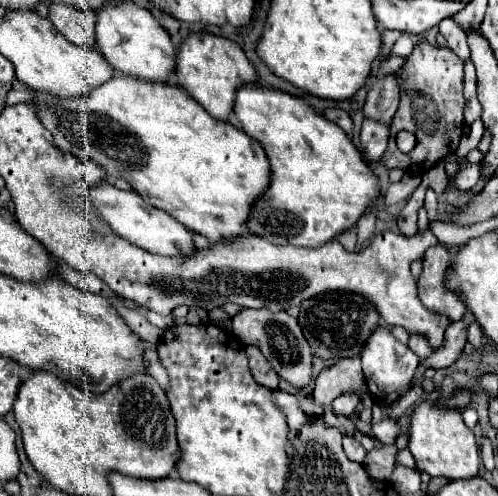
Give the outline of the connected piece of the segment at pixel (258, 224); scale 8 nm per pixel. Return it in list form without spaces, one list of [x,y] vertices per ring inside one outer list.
[[[243,86],[237,92],[235,116],[241,122],[243,132],[261,142],[273,170],[265,198],[257,200],[251,212],[249,220],[251,234],[273,240],[275,244],[317,248],[333,240],[341,232],[355,228],[357,220],[379,200],[379,196],[383,196],[375,172],[369,168],[365,156],[347,138],[343,128],[337,128],[337,124],[325,120],[301,98],[261,86]]]

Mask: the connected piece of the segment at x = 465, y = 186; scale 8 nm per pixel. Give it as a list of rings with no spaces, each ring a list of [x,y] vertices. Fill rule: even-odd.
[[[469,164],[453,176],[453,186],[459,192],[469,192],[479,180],[479,164]]]

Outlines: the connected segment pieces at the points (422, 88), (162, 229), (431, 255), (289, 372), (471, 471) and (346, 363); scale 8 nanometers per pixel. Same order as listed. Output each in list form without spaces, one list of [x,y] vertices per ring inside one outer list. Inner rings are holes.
[[[421,40],[413,54],[407,58],[405,66],[397,72],[401,102],[397,110],[397,118],[393,118],[393,132],[389,138],[389,146],[383,154],[383,164],[391,168],[401,168],[407,174],[421,176],[429,168],[433,168],[441,158],[455,154],[459,140],[463,136],[463,60],[455,56],[453,50],[433,46],[427,40]],[[399,130],[409,130],[415,134],[417,144],[409,154],[399,152],[395,144],[395,134]]]
[[[105,182],[105,184],[97,184],[95,188],[91,188],[89,192],[93,206],[97,208],[99,216],[125,240],[133,242],[135,246],[159,254],[159,256],[193,256],[195,254],[195,244],[191,238],[191,232],[177,222],[173,216],[169,216],[167,212],[147,204],[137,192],[129,190],[119,190],[113,184]]]
[[[431,246],[423,258],[423,272],[419,276],[419,296],[421,302],[451,320],[459,320],[465,314],[463,298],[445,286],[445,276],[453,264],[453,254],[443,246]]]
[[[245,308],[241,314],[233,316],[233,334],[243,344],[255,344],[263,352],[263,356],[269,360],[269,364],[275,368],[275,372],[287,380],[291,386],[303,390],[311,382],[311,364],[313,364],[313,350],[309,342],[305,340],[301,326],[295,318],[291,318],[287,312],[269,312],[265,308],[251,310]]]
[[[431,400],[421,402],[409,420],[409,450],[415,458],[415,470],[427,472],[429,476],[445,476],[447,480],[475,478],[479,472],[479,444],[475,440],[473,430],[463,424],[461,412],[441,412],[441,408],[433,408]]]
[[[347,358],[337,360],[331,368],[325,368],[313,388],[313,402],[317,404],[331,404],[339,394],[351,390],[351,388],[363,388],[365,380],[361,374],[361,360],[359,358]]]

